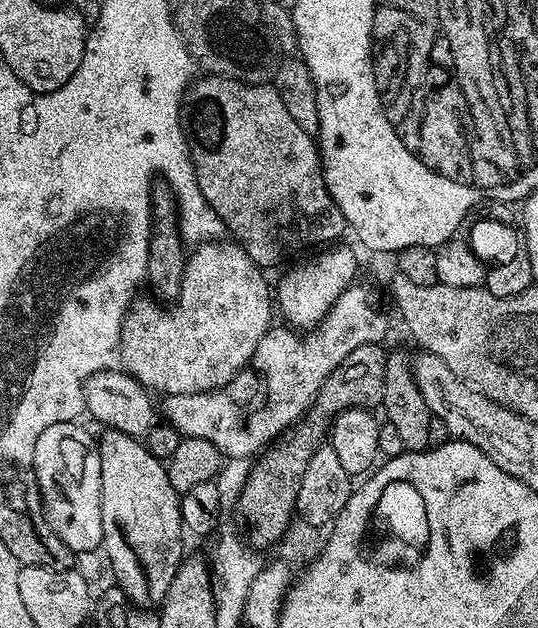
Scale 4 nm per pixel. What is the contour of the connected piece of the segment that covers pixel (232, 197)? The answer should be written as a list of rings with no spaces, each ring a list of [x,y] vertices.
[[[211,73],[201,76],[185,94],[182,122],[198,177],[198,189],[202,189],[202,197],[206,197],[210,209],[214,209],[224,222],[225,232],[261,269],[276,267],[283,259],[304,253],[299,251],[307,247],[335,244],[339,240],[336,238],[346,231],[346,224],[344,214],[326,189],[317,140],[290,117],[275,86],[244,83],[240,79]]]

